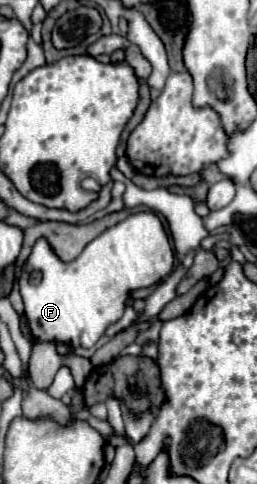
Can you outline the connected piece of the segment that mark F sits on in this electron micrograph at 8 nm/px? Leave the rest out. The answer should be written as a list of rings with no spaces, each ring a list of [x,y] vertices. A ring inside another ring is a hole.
[[[151,211],[133,213],[127,219],[119,221],[117,225],[105,229],[105,233],[95,237],[73,261],[61,261],[59,257],[53,255],[53,249],[47,245],[47,241],[39,239],[33,245],[31,255],[27,257],[19,279],[19,293],[23,297],[25,319],[29,323],[31,335],[37,341],[69,343],[73,347],[93,347],[105,333],[105,329],[117,319],[121,319],[129,293],[133,289],[151,287],[159,283],[167,273],[171,273],[171,269],[173,269],[173,249],[169,245],[169,239],[165,235],[159,217]],[[113,241],[133,241],[133,253],[123,253],[123,247],[117,249]]]

